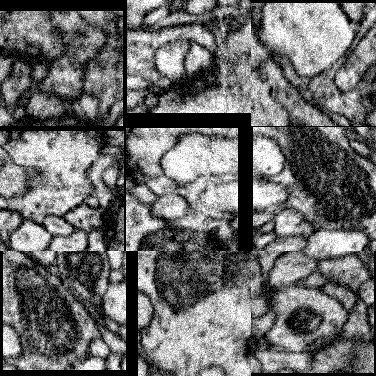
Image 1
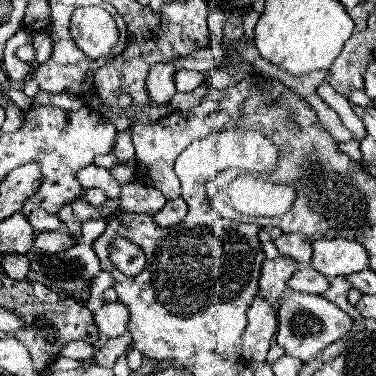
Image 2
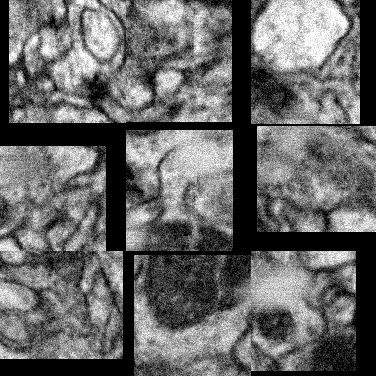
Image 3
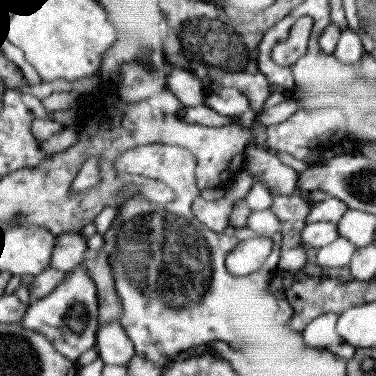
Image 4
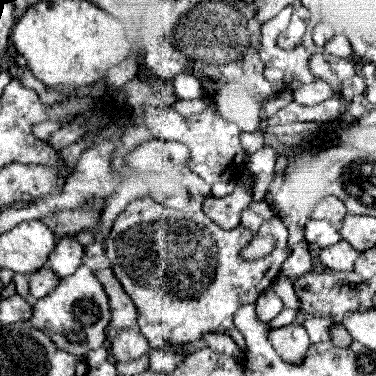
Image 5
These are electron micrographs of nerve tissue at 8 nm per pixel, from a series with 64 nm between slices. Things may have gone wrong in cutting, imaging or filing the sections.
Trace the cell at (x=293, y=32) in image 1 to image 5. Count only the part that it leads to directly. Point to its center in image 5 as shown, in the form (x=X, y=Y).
(x=68, y=42)

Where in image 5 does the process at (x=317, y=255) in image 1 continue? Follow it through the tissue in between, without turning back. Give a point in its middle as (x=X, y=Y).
(x=25, y=250)

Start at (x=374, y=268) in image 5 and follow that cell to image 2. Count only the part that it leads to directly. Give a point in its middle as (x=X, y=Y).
(x=16, y=267)

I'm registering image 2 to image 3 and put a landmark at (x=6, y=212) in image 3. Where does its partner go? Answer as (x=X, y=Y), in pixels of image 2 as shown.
(x=19, y=188)

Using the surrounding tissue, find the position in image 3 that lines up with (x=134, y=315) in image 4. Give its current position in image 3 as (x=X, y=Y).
(x=235, y=321)

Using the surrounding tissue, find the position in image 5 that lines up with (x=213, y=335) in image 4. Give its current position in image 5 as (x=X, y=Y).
(x=217, y=332)

